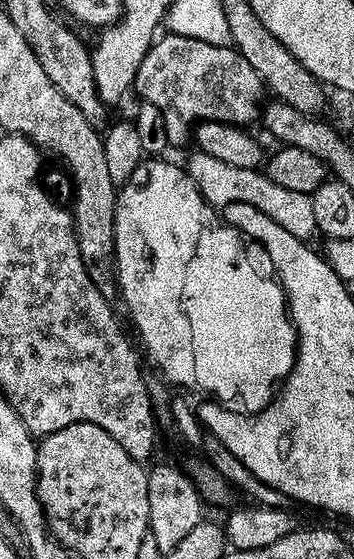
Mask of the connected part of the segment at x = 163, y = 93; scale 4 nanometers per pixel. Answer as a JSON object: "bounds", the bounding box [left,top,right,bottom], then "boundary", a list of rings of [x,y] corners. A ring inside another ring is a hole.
{"bounds":[134,34,266,149],"boundary":[[[166,34],[155,39],[150,53],[144,58],[144,66],[140,66],[140,74],[136,74],[134,92],[142,95],[141,99],[147,104],[156,106],[166,113],[168,138],[176,149],[191,143],[189,130],[195,129],[199,123],[218,121],[221,124],[234,124],[238,127],[250,126],[262,108],[262,96],[266,94],[266,87],[252,64],[232,46],[214,47],[196,39]]]}

